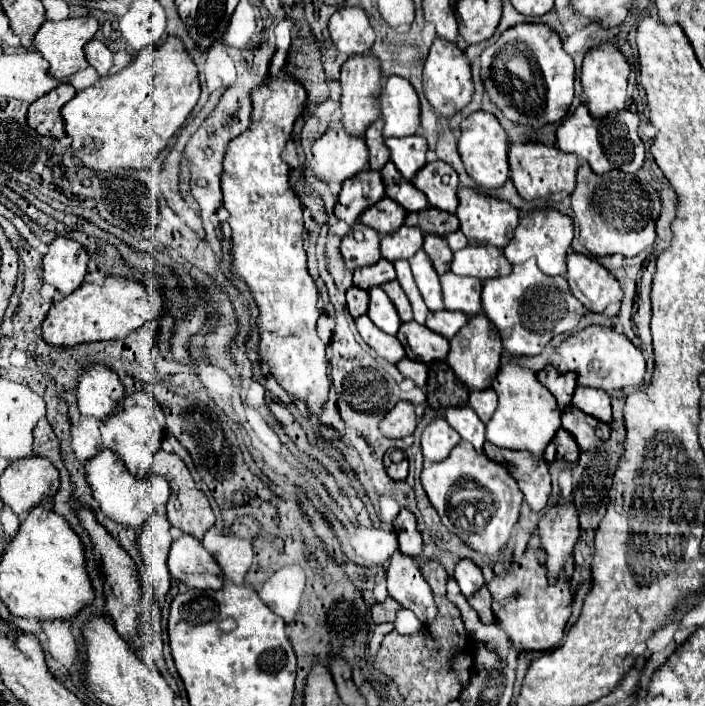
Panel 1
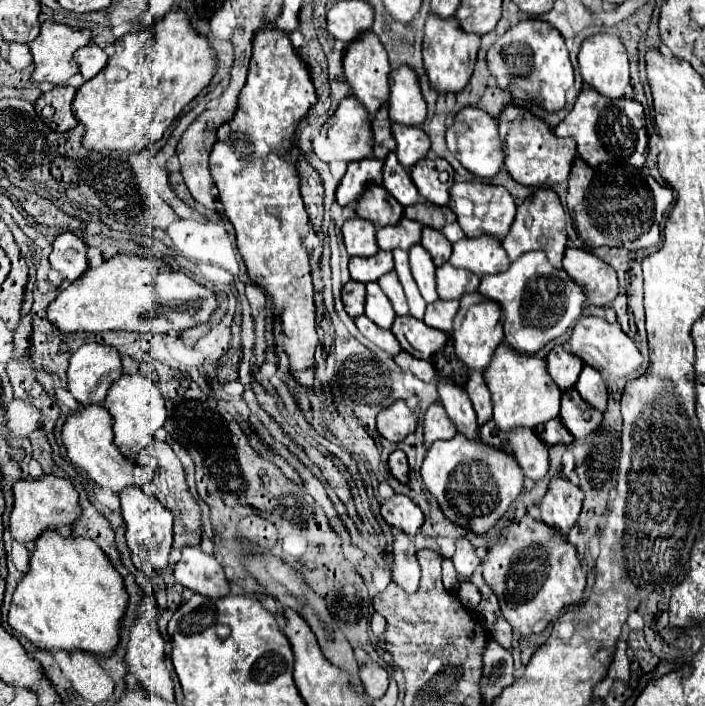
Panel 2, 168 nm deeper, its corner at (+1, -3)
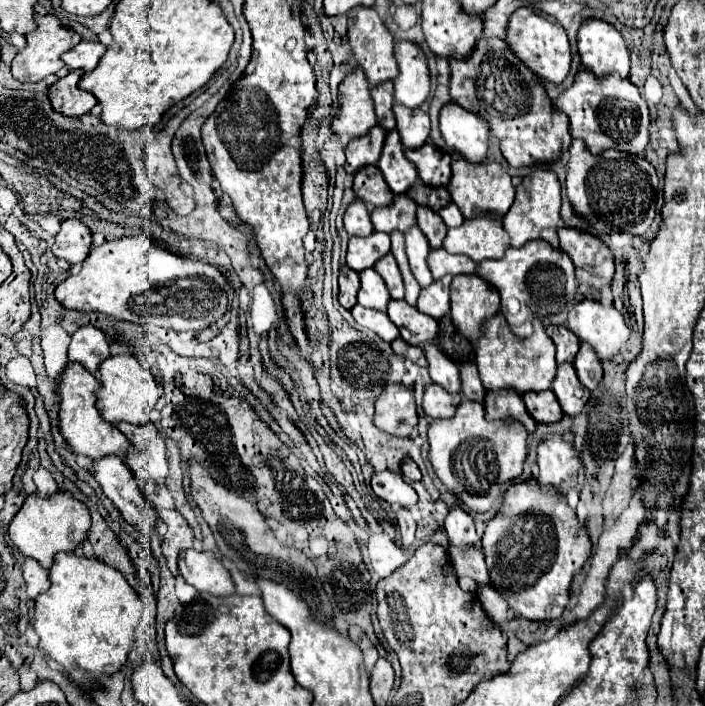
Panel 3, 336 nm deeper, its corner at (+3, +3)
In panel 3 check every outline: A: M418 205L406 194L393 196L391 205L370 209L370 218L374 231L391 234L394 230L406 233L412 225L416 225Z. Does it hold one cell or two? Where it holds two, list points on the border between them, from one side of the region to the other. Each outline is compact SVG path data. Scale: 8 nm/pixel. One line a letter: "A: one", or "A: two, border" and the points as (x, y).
A: one

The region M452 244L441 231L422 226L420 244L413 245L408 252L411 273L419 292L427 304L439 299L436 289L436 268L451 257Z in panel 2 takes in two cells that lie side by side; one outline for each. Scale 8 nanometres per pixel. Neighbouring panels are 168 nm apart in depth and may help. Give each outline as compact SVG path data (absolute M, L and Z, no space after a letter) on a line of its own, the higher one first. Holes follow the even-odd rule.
M422 226L420 245L429 252L436 268L444 265L451 257L452 244L446 237L444 237L441 231L432 229L432 227Z
M420 244L413 245L408 252L411 273L415 279L419 292L427 304L435 303L439 299L436 289L436 266L431 255Z

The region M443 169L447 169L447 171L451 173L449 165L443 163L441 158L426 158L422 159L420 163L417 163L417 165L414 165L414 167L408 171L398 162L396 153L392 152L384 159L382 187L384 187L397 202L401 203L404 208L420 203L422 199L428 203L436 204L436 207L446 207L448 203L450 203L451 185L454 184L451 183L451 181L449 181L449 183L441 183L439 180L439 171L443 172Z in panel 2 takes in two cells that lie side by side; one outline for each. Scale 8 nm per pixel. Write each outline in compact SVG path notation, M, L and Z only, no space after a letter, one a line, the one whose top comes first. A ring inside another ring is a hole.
M392 152L384 159L382 168L382 187L397 202L406 208L421 202L421 196L415 187L410 172L398 162L396 153Z
M426 158L409 170L411 179L415 187L417 187L421 199L428 203L436 204L436 207L448 206L451 185L454 185L451 181L449 183L441 183L439 171L443 172L443 169L447 169L451 173L449 165L443 163L441 158Z

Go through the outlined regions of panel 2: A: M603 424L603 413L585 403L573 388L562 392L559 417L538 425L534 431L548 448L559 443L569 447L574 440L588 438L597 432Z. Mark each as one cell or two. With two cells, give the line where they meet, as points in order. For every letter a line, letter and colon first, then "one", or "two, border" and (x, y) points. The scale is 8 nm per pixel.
A: two, border (558, 417), (565, 428), (574, 439)

